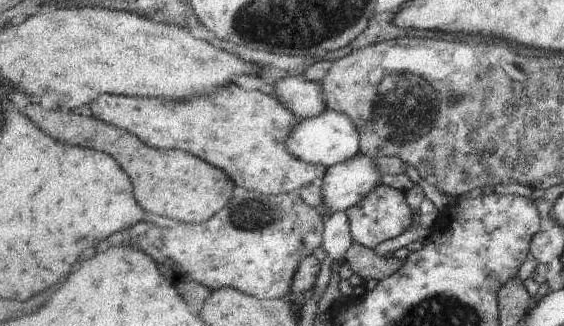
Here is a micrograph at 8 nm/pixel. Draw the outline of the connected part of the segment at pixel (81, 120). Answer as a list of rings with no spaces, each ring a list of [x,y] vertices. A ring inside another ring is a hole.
[[[38,104],[27,105],[23,114],[31,116],[31,120],[35,120],[35,124],[39,124],[40,129],[60,142],[63,140],[65,144],[103,150],[115,156],[115,160],[119,160],[119,164],[123,164],[123,170],[131,176],[138,203],[152,217],[164,222],[185,224],[205,222],[221,212],[234,198],[236,182],[223,170],[203,162],[201,158],[189,152],[149,148],[137,136],[95,115],[85,116],[71,111],[63,113],[58,108],[48,110]]]

